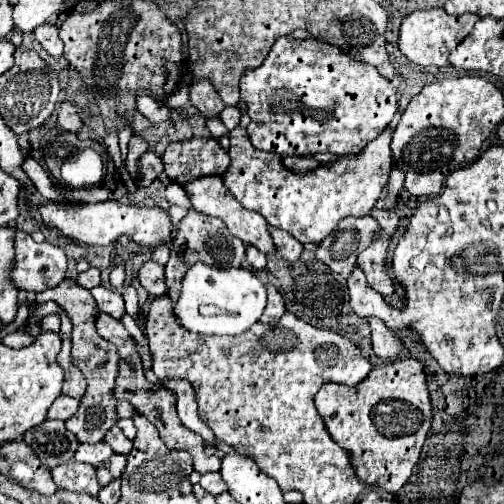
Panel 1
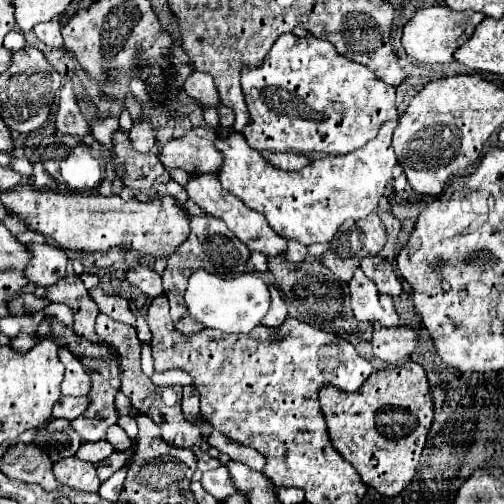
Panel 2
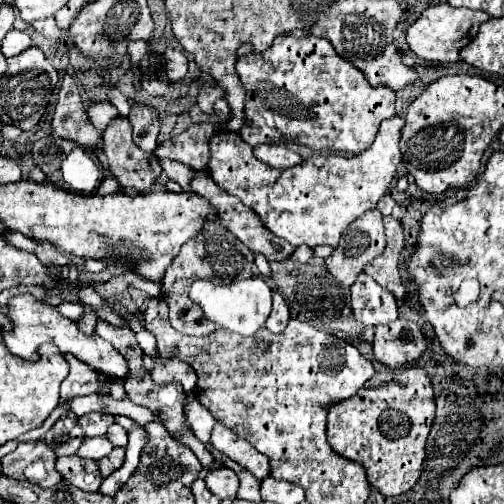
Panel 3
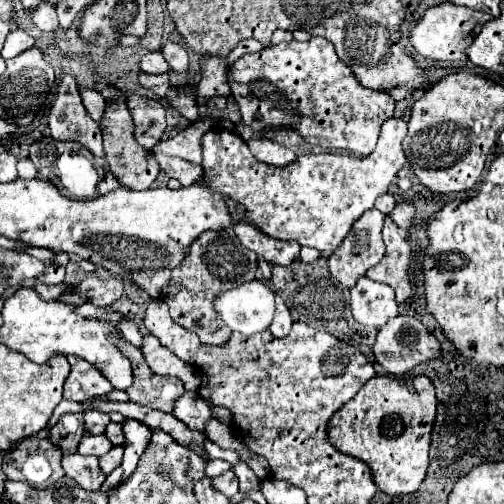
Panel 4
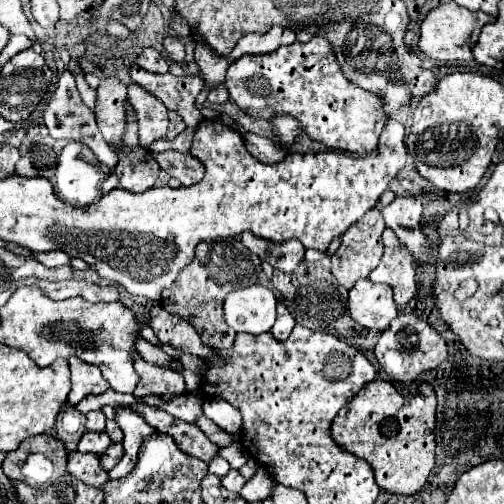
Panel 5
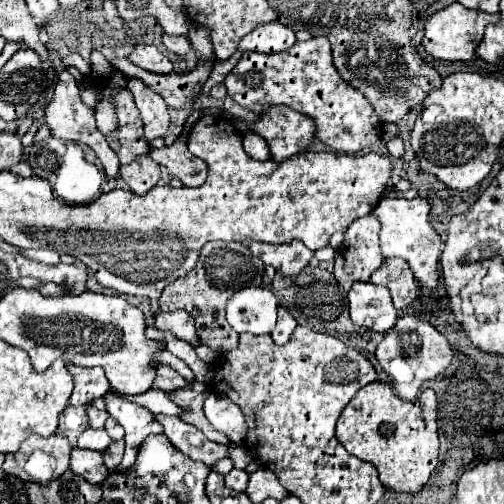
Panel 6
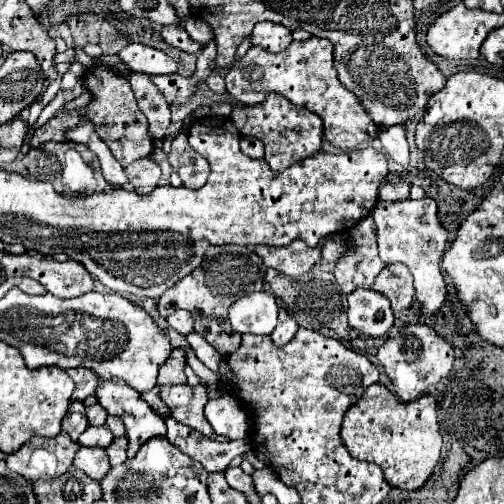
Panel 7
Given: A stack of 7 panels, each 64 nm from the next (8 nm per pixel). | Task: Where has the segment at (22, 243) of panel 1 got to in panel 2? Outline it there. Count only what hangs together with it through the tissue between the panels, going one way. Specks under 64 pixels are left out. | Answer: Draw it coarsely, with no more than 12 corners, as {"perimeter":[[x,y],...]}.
{"perimeter":[[30,244],[28,280],[48,288],[66,274],[66,252]]}

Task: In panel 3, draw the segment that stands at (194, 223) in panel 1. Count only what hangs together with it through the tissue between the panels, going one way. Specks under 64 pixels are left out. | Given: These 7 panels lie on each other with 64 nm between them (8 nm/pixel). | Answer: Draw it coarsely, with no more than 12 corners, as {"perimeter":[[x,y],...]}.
{"perimeter":[[218,220],[184,244],[162,280],[170,322],[208,336],[210,322],[188,292],[194,280],[252,278],[254,252]]}

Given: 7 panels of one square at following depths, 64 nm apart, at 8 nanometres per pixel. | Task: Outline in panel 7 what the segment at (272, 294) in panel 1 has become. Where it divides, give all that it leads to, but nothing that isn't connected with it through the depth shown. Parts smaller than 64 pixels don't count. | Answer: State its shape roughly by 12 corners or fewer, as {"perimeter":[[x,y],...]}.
{"perimeter":[[286,310],[278,314],[272,342],[284,346],[298,330],[296,320]]}

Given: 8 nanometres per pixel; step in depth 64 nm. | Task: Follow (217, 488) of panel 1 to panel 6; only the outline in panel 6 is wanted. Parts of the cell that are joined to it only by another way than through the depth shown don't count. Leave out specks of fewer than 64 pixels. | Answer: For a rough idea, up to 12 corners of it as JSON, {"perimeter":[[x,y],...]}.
{"perimeter":[[230,470],[226,486],[246,490],[248,474],[244,470]]}

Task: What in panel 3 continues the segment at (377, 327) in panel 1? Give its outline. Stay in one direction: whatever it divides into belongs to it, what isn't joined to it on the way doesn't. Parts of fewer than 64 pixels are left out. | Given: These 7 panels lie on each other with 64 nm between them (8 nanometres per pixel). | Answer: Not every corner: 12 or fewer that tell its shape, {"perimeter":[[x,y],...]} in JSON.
{"perimeter":[[406,318],[376,326],[374,356],[402,370],[430,340]]}

